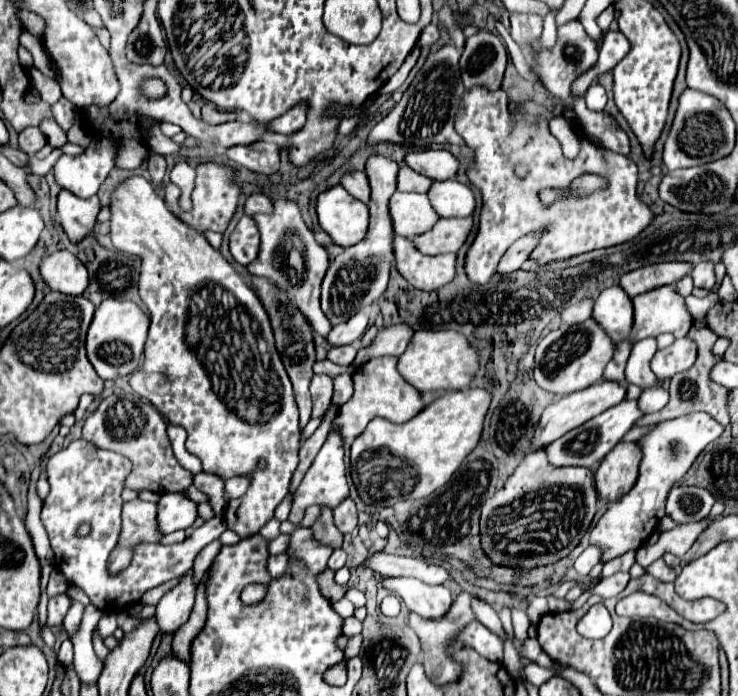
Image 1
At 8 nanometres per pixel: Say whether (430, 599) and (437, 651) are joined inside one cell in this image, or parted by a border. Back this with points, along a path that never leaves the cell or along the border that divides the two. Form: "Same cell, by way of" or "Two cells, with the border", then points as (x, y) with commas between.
Two cells, with the border (407, 612), (417, 612), (417, 615), (423, 616), (423, 619), (439, 619), (445, 616), (446, 612), (449, 612), (453, 601)

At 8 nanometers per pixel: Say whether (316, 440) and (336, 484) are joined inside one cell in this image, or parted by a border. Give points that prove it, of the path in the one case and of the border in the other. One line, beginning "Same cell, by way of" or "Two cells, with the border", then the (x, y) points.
Two cells, with the border (293, 492), (302, 483), (306, 472), (310, 469), (312, 462), (316, 459), (320, 448), (324, 445), (333, 427)

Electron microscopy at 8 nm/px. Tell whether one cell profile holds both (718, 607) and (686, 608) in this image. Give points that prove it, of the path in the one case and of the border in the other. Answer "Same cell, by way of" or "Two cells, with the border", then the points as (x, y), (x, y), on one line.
Same cell, by way of (707, 615)

